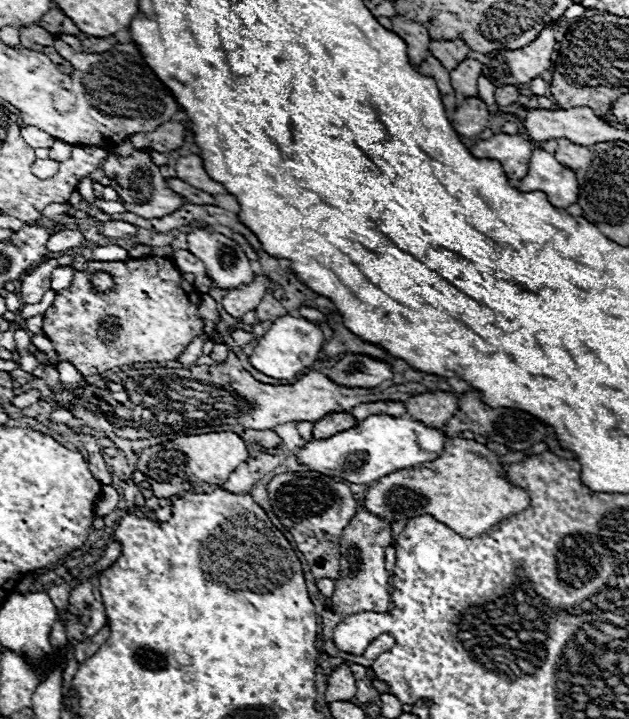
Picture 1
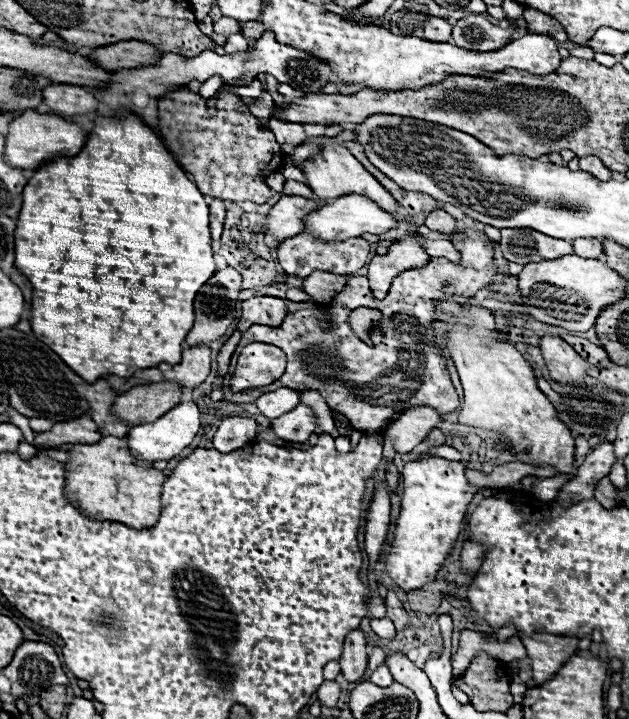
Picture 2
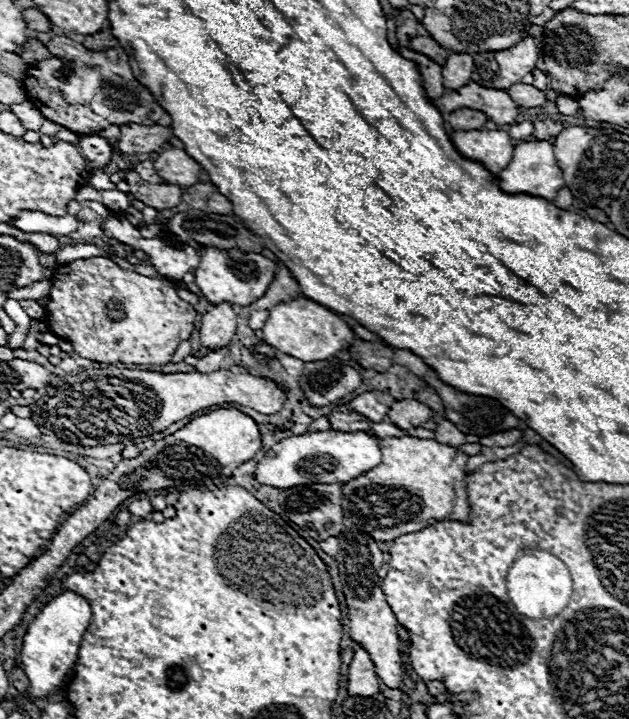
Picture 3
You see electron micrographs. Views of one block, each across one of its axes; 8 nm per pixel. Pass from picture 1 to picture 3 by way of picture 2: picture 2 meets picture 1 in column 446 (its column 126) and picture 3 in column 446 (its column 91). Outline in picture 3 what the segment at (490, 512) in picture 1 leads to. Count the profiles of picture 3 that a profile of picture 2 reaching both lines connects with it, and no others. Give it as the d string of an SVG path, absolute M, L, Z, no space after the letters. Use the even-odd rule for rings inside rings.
M402 436L402 438L382 438L380 440L380 452L382 462L374 466L372 470L360 474L358 478L342 484L342 514L346 520L350 520L358 530L370 534L374 540L390 542L396 536L410 534L416 530L426 528L430 518L436 520L468 520L468 498L466 498L466 460L468 456L448 444L440 444L434 438L414 438L414 436Z

